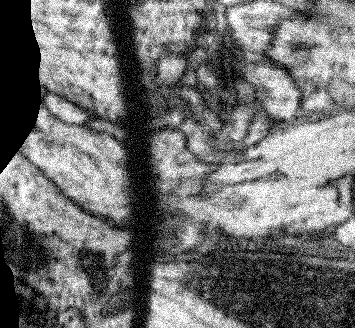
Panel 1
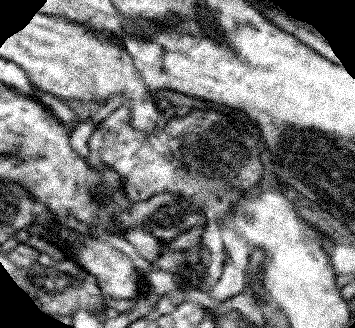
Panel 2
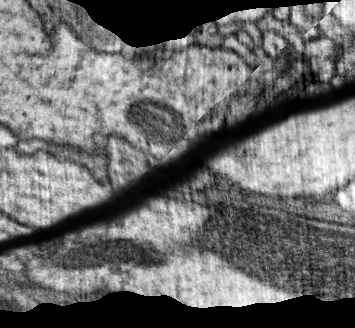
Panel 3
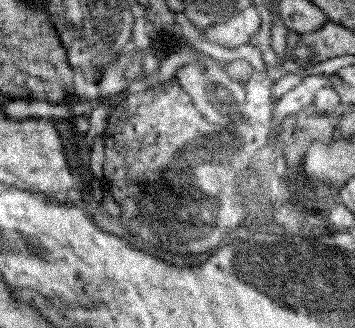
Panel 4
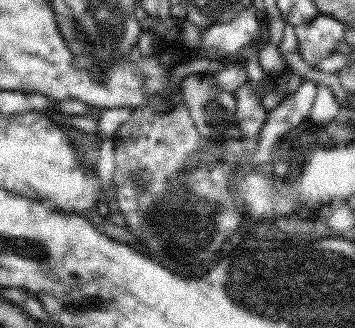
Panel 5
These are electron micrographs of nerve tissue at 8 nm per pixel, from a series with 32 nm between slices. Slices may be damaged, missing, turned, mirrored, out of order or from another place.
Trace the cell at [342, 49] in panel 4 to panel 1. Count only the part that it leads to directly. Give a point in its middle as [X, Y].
[252, 20]

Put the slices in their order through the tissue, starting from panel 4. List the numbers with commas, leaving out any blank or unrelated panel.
4, 5, 2, 1, 3

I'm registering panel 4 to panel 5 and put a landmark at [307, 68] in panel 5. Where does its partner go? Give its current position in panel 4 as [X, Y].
[310, 67]

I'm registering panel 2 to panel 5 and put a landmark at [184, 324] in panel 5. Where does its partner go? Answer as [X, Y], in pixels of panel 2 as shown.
[277, 76]

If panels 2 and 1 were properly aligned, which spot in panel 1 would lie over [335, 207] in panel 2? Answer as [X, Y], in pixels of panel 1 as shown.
[302, 263]

